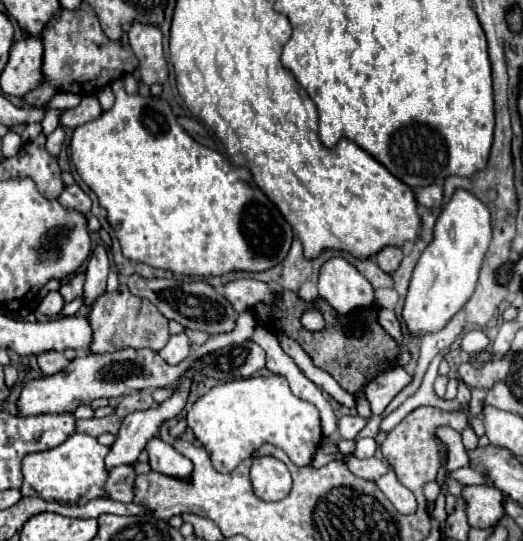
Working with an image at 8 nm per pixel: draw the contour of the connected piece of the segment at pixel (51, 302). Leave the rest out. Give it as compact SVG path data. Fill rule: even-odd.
M49 291L49 293L43 297L43 301L39 303L37 311L43 313L45 317L57 317L63 307L65 307L65 299L61 297L61 293L59 293L59 291Z

